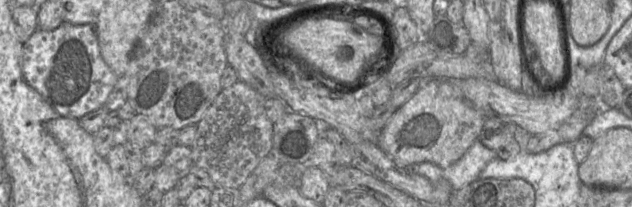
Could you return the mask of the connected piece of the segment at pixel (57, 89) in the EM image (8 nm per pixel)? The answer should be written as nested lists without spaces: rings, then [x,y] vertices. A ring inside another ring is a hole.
[[[62,23],[58,28],[45,31],[37,29],[22,46],[21,70],[27,83],[61,116],[80,119],[105,106],[118,76],[103,60],[94,25]]]

